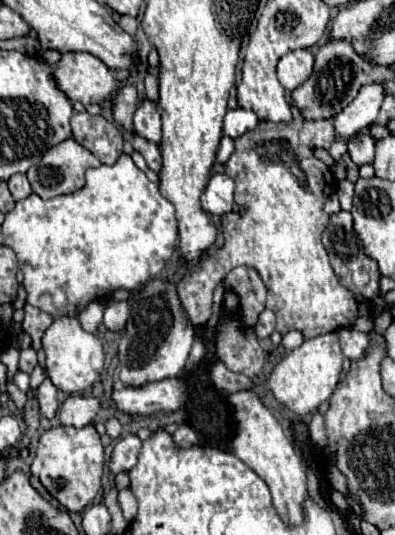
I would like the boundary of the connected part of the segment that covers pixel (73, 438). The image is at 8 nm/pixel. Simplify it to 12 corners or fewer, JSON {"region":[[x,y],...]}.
{"region":[[94,425],[52,427],[32,475],[70,513],[100,491]]}

